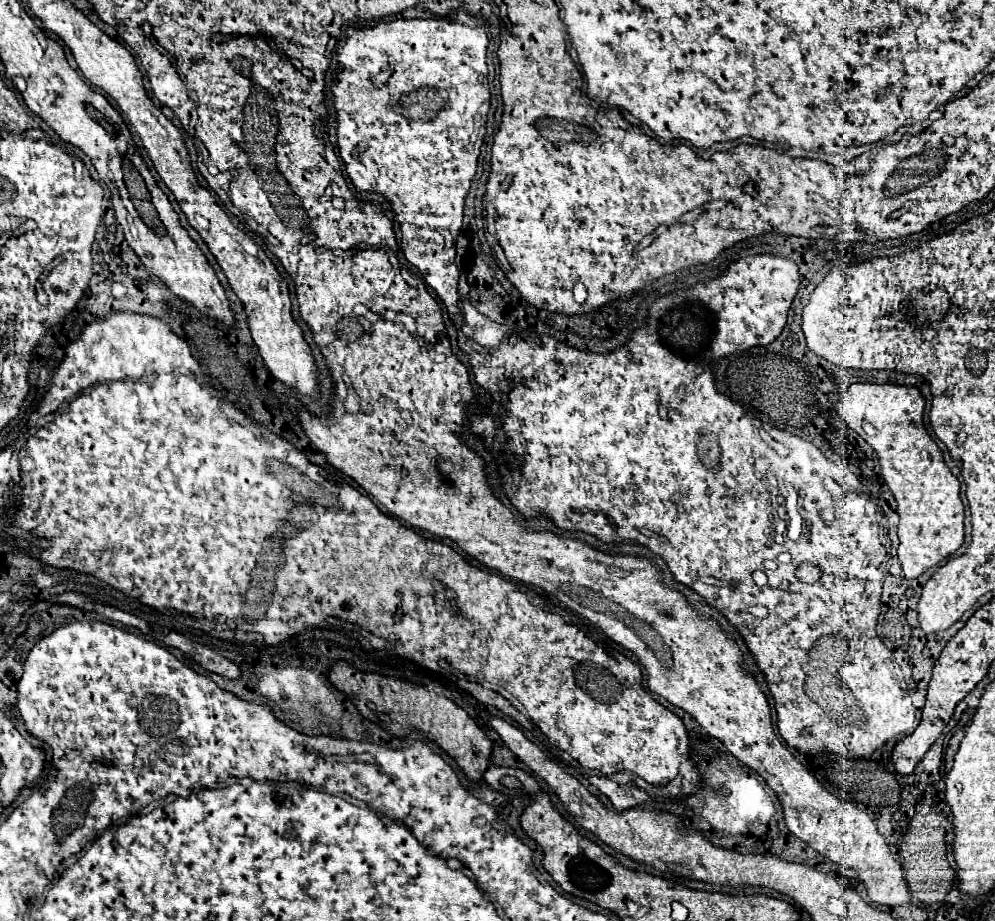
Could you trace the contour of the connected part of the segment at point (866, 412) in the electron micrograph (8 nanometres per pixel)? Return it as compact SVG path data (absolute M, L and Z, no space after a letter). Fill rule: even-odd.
M852 384L838 406L846 424L878 454L882 476L898 502L898 558L908 580L940 564L964 544L960 482L944 464L942 450L924 426L924 396L918 388L894 384Z

